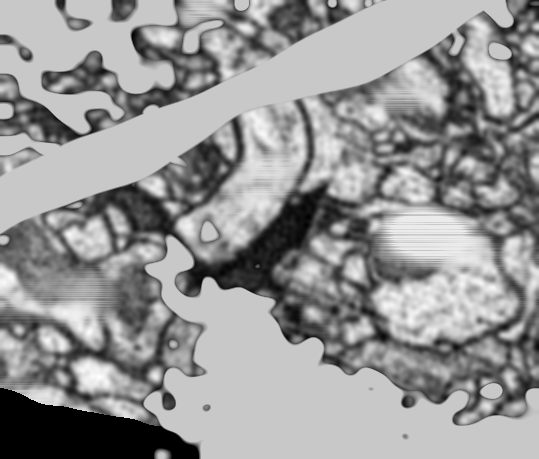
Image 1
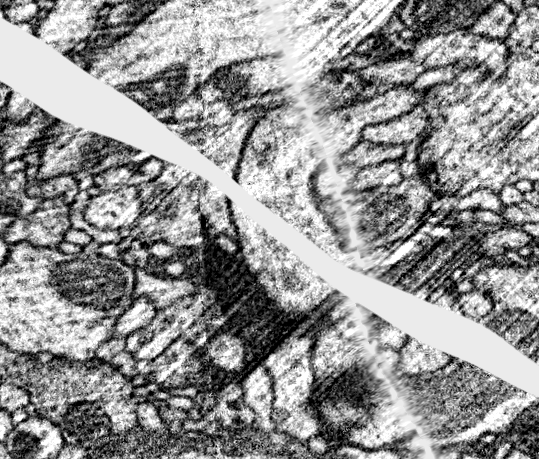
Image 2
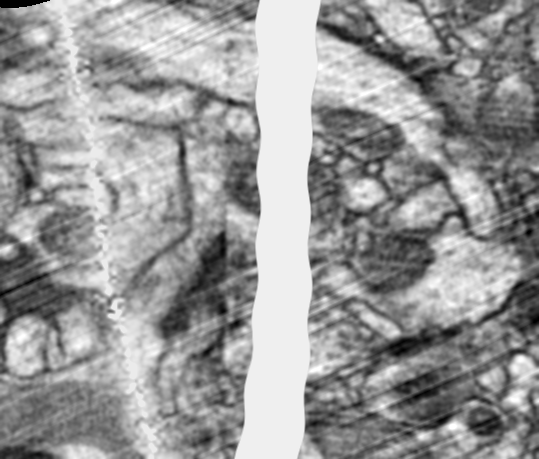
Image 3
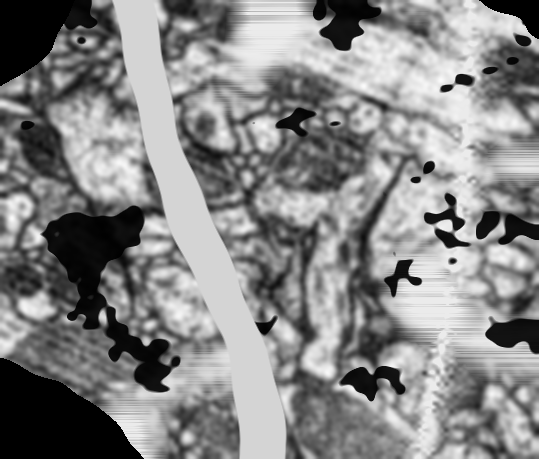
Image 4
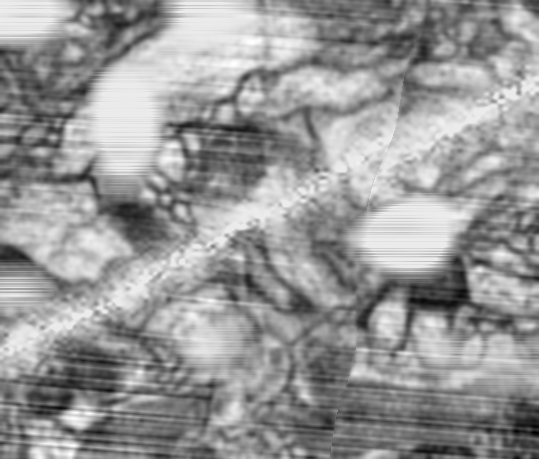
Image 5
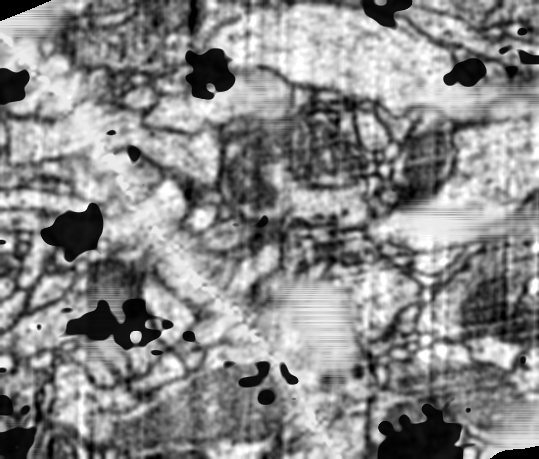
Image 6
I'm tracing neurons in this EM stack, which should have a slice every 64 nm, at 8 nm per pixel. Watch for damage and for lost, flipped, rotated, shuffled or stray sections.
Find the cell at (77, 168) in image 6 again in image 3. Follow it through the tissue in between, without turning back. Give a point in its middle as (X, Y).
(48, 179)

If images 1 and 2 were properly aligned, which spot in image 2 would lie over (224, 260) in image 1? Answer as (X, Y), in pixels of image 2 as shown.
(282, 317)

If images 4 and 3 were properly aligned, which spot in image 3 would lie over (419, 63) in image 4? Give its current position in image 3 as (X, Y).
(223, 45)

